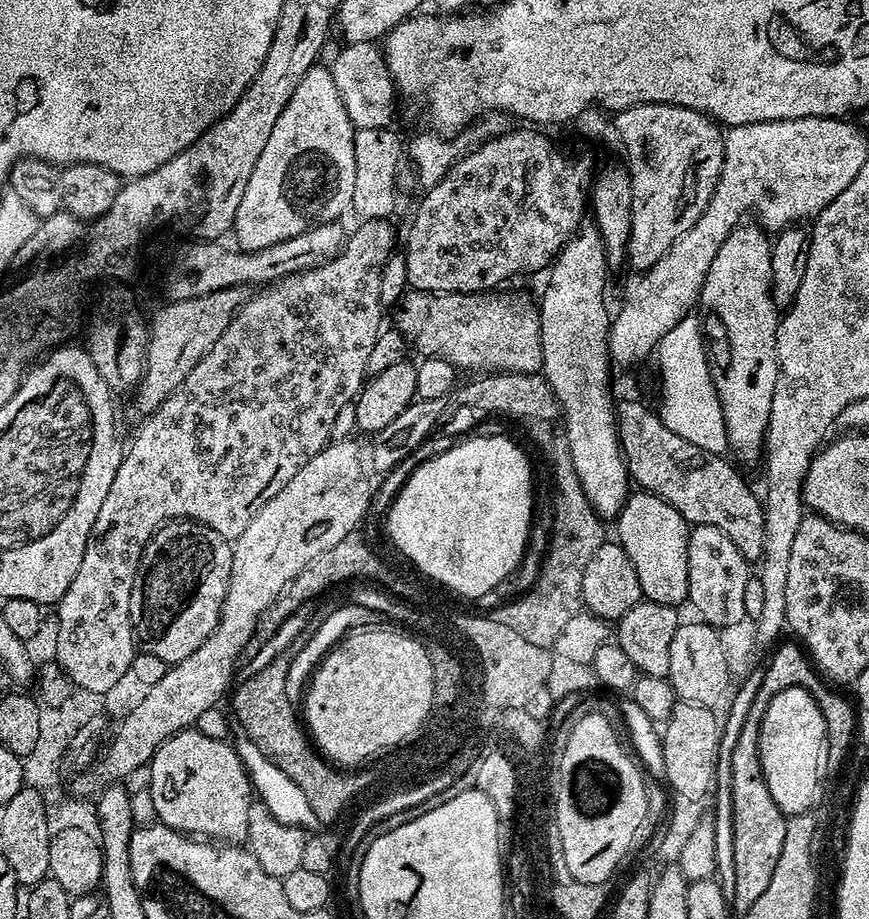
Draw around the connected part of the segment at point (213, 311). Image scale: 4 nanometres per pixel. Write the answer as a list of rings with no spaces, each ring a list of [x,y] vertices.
[[[247,287],[223,288],[194,298],[172,300],[169,303],[169,308],[164,308],[156,317],[151,317],[148,334],[148,355],[144,361],[144,374],[140,377],[138,385],[140,408],[144,411],[144,414],[155,412],[156,407],[182,383],[186,374],[190,374],[190,370],[194,370],[194,366],[198,366],[198,362],[202,362],[202,358],[214,346],[214,342],[218,342],[218,338],[222,338],[222,334],[226,334],[226,326],[230,326],[230,322],[236,317],[240,307],[249,298],[250,292]]]

